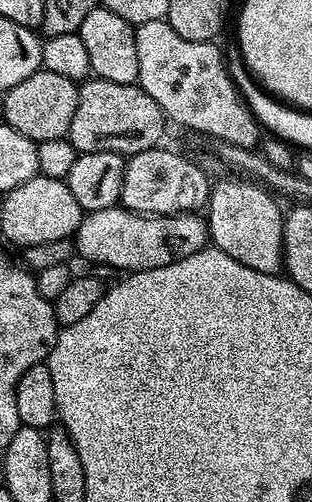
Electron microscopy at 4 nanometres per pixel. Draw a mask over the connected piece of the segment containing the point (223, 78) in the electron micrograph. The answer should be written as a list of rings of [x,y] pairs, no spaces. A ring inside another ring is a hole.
[[[166,20],[144,22],[135,27],[134,33],[136,58],[140,61],[137,85],[150,95],[156,106],[160,106],[160,110],[171,125],[179,124],[190,132],[211,136],[214,142],[253,149],[259,147],[259,141],[264,136],[263,129],[238,92],[234,79],[228,74],[223,53],[221,51],[218,53],[213,43],[188,42],[188,38],[180,38],[180,34],[176,34],[176,30],[172,30],[172,26]]]

